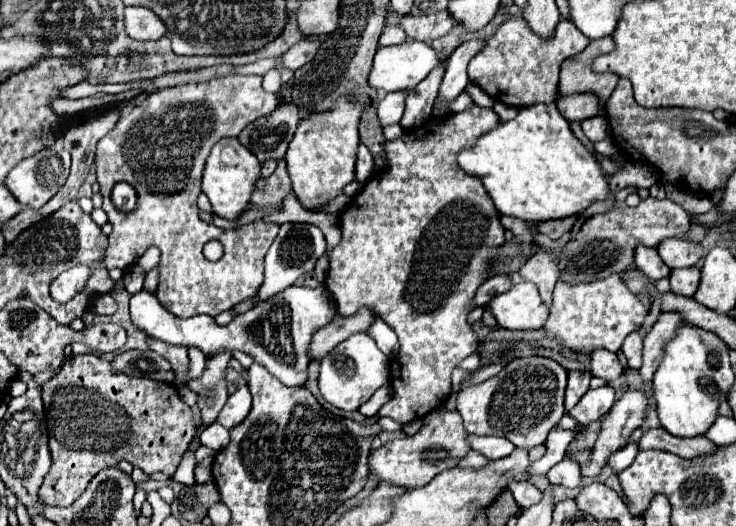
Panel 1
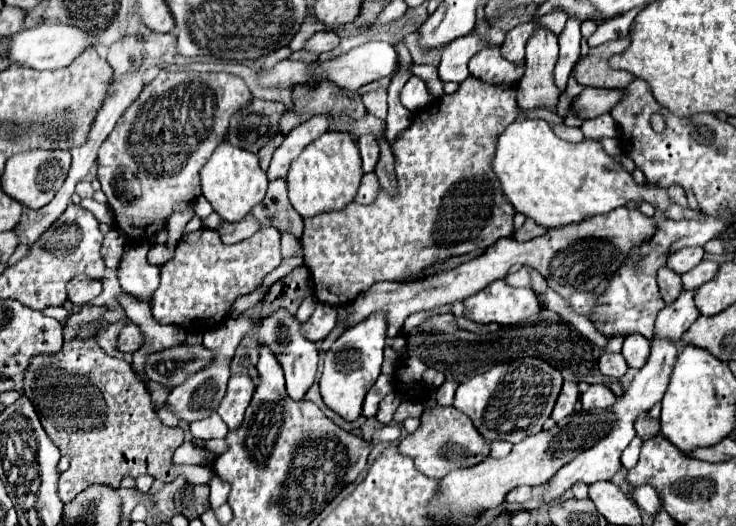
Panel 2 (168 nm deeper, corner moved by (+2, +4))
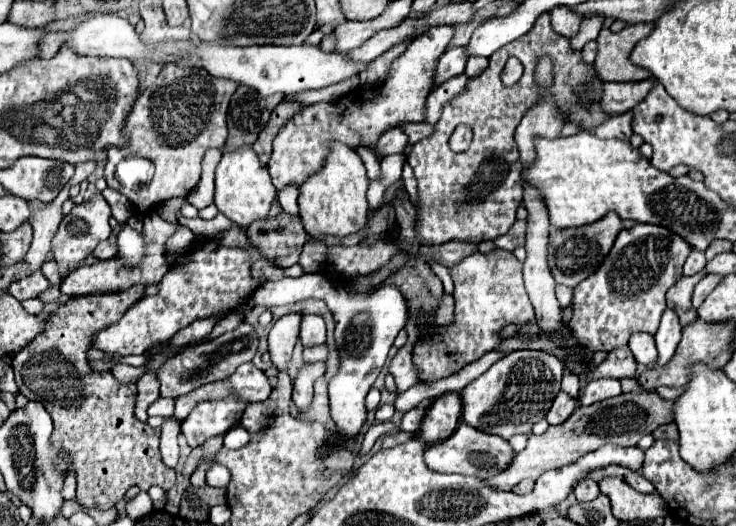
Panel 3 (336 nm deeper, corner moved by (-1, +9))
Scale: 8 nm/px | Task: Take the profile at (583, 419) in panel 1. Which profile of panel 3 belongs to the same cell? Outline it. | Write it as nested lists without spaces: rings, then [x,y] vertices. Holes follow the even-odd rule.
[[[596,379],[586,387],[584,395],[580,397],[580,403],[582,405],[592,405],[596,401],[604,401],[608,397],[616,397],[620,393],[622,391],[620,391],[620,381],[618,379]]]

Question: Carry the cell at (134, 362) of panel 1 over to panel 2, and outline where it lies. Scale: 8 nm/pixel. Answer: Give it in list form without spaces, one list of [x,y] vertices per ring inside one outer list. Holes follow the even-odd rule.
[[[181,344],[151,354],[145,362],[145,372],[149,380],[173,390],[193,374],[205,370],[213,362],[213,356],[215,354],[201,344]]]

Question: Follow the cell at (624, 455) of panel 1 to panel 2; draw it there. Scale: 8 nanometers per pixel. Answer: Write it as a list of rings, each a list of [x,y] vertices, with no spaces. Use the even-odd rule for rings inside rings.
[[[635,436],[635,440],[631,440],[631,444],[625,448],[625,452],[623,452],[623,456],[621,456],[621,462],[623,462],[623,466],[625,466],[627,470],[637,464],[641,444],[643,444],[643,440],[641,440],[639,436]]]

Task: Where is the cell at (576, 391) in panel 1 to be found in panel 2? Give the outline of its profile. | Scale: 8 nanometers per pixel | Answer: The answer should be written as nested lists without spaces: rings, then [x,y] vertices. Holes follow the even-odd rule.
[[[563,382],[563,388],[561,388],[561,394],[557,398],[557,404],[553,408],[551,418],[555,422],[559,422],[565,416],[569,416],[573,412],[573,408],[575,408],[577,400],[579,400],[579,388],[577,388],[577,384],[575,382]]]

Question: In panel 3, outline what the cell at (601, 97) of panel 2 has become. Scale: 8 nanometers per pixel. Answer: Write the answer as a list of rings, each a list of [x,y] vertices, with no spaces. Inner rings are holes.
[[[652,79],[636,83],[604,83],[602,85],[602,111],[608,115],[618,115],[630,111],[638,101],[646,97],[652,87]]]

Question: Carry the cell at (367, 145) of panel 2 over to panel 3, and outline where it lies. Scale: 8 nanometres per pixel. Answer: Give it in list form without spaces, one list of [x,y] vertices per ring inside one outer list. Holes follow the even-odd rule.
[[[398,127],[382,133],[378,137],[378,143],[374,147],[374,151],[378,153],[378,157],[386,157],[386,155],[392,155],[392,153],[402,153],[408,145],[408,137],[404,131],[400,131]]]

